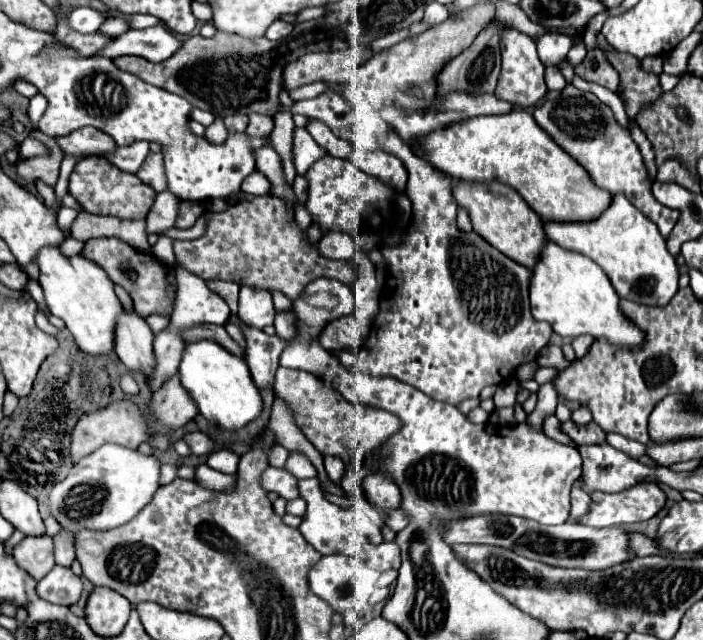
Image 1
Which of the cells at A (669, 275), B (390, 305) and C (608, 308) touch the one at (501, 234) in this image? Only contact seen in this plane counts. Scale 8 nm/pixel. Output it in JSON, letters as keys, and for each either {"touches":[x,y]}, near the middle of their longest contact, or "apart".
{"A":{"touches":[545,231]},"B":{"touches":[500,250]},"C":{"touches":[540,254]}}

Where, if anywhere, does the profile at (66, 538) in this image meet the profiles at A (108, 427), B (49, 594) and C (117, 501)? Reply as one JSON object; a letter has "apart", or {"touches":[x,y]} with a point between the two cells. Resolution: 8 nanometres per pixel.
{"A":"apart","B":{"touches":[62,565]},"C":{"touches":[69,529]}}

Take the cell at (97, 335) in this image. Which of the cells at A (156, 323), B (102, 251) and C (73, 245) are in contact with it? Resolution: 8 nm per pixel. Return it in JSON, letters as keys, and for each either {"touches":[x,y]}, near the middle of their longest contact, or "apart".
{"A":"apart","B":{"touches":[99,266]},"C":{"touches":[66,256]}}

